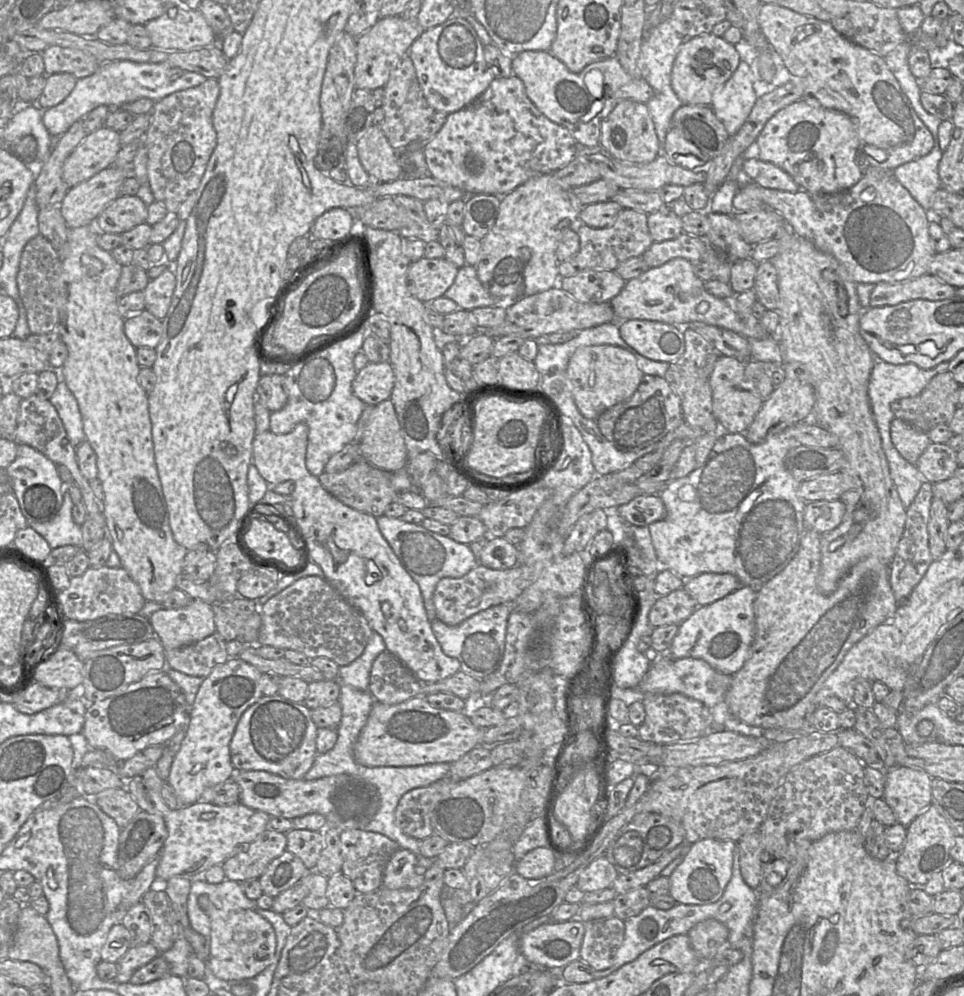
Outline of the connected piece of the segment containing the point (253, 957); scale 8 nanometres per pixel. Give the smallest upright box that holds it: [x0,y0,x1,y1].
[197,895,276,980]

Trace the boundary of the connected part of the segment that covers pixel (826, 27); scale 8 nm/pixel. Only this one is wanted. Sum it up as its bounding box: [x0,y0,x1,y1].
[758,3,933,170]

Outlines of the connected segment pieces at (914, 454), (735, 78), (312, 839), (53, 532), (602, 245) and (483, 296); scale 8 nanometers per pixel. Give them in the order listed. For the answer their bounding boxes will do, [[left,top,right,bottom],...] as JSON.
[[890,418,931,466],[711,60,756,136],[286,829,324,870],[29,483,82,549],[559,209,653,277],[444,264,499,310]]

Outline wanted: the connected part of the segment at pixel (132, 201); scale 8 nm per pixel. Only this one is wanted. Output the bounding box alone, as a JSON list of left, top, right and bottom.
[96,195,147,234]

